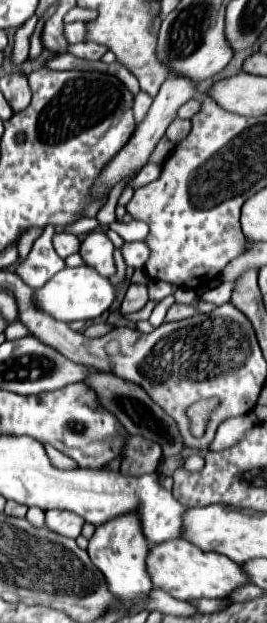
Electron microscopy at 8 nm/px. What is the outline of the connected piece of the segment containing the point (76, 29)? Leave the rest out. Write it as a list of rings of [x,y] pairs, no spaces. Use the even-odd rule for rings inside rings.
[[[81,21],[65,23],[63,35],[67,35],[67,37],[87,37],[87,23],[81,23]]]

